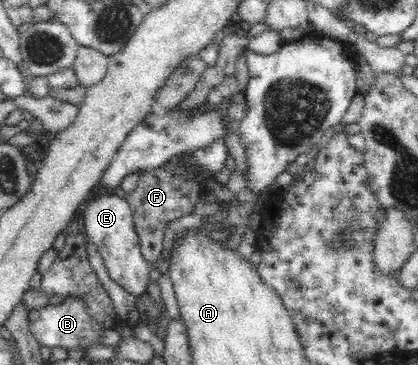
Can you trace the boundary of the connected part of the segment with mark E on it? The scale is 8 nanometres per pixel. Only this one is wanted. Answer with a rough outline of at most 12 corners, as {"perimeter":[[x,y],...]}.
{"perimeter":[[99,194],[83,206],[84,232],[111,280],[136,297],[151,266],[128,202]]}

